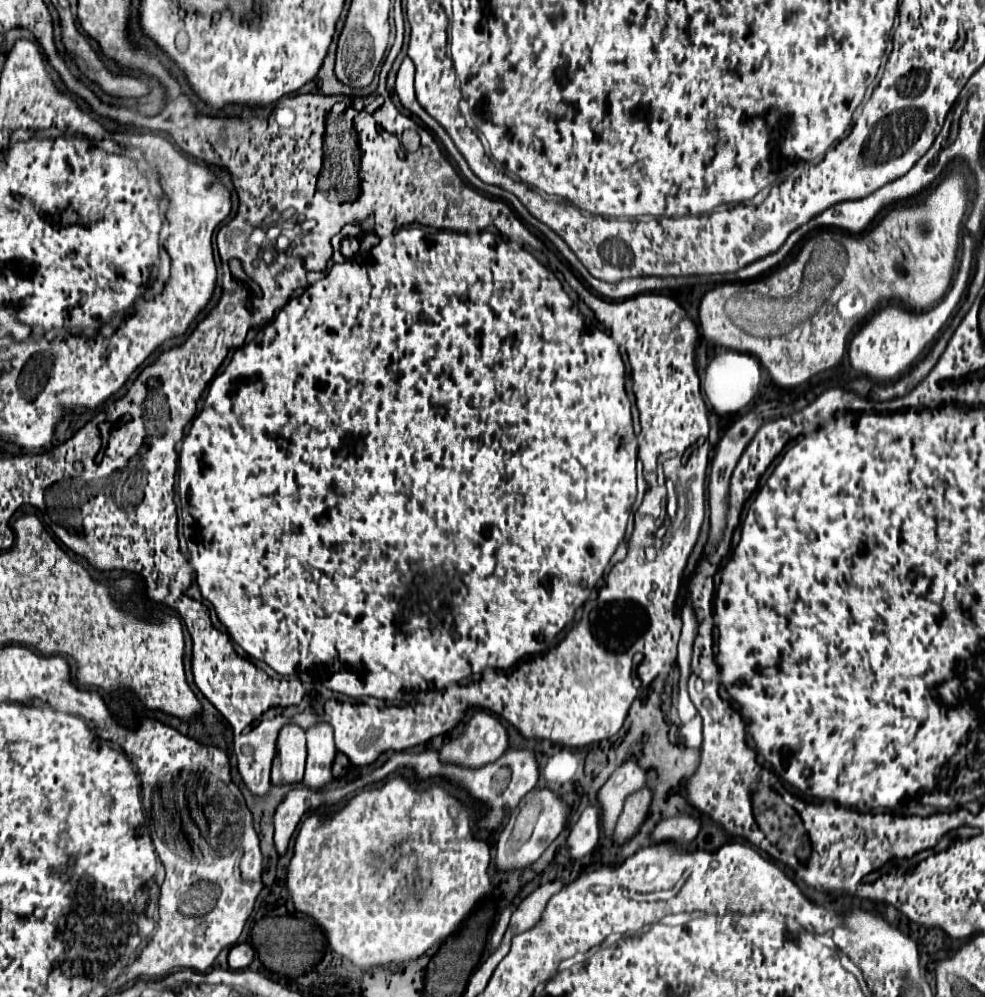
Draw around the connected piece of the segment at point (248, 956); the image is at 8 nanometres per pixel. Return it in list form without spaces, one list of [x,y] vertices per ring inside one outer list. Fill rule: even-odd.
[[[237,943],[237,945],[231,947],[227,959],[229,959],[229,967],[231,969],[243,969],[243,967],[247,967],[251,963],[253,949],[247,943]]]

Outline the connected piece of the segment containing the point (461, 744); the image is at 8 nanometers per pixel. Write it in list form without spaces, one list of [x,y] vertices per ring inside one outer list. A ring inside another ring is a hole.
[[[475,709],[463,725],[463,733],[451,737],[441,747],[441,759],[465,767],[481,767],[501,757],[509,747],[509,735],[503,723],[483,711]]]

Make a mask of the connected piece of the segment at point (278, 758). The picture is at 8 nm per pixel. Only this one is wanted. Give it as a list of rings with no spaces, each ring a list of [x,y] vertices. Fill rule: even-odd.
[[[287,723],[281,727],[277,737],[277,755],[273,759],[271,783],[291,785],[303,779],[305,769],[305,731],[297,723]]]

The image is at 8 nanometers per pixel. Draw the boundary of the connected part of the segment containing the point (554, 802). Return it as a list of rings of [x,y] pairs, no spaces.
[[[543,787],[529,791],[513,809],[507,825],[501,829],[497,839],[497,857],[495,865],[497,869],[515,869],[515,867],[529,867],[535,863],[541,853],[559,837],[559,833],[565,829],[569,821],[569,805],[557,795],[555,791]]]

